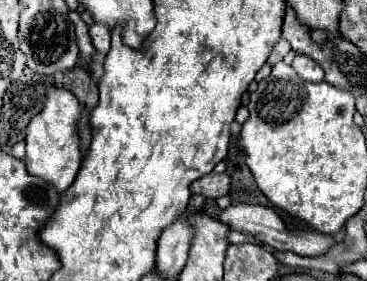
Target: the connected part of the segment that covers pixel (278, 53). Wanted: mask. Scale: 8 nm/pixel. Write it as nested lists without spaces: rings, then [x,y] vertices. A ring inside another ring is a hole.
[[[280,40],[280,42],[272,48],[272,54],[270,54],[270,58],[268,58],[268,64],[270,64],[270,66],[274,66],[274,64],[276,64],[276,62],[280,62],[280,60],[290,52],[290,50],[292,50],[292,48],[288,46],[288,42]]]

